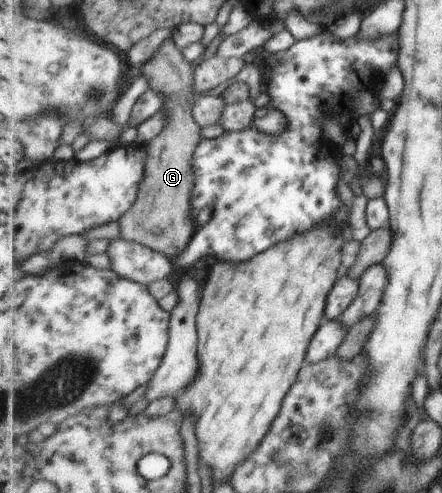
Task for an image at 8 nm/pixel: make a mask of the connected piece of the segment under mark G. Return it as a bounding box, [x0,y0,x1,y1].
[118,38,202,261]

